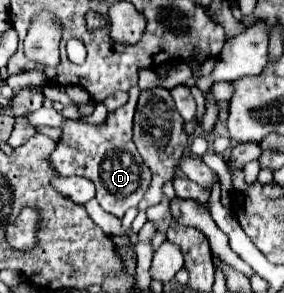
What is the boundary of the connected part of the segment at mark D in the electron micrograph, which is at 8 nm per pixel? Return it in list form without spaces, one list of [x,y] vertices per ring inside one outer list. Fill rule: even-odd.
[[[138,85],[132,87],[132,91],[128,91],[128,103],[108,113],[108,121],[102,127],[92,127],[68,119],[62,127],[62,137],[50,157],[52,167],[56,167],[60,175],[78,175],[90,179],[96,185],[96,199],[100,207],[120,219],[130,207],[136,207],[140,203],[152,181],[152,173],[148,171],[148,167],[144,167],[144,161],[140,159],[140,153],[132,143],[132,117],[138,93]]]

